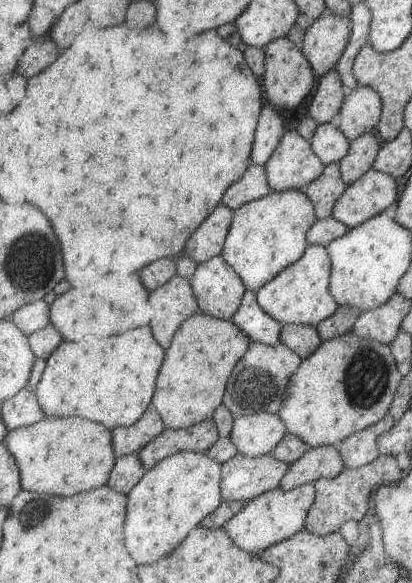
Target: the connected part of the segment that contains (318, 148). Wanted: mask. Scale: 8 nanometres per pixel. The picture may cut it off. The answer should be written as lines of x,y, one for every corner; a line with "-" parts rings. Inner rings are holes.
329,123
317,124
309,144
312,153
324,166
339,162
348,153
349,148
349,141
342,132

